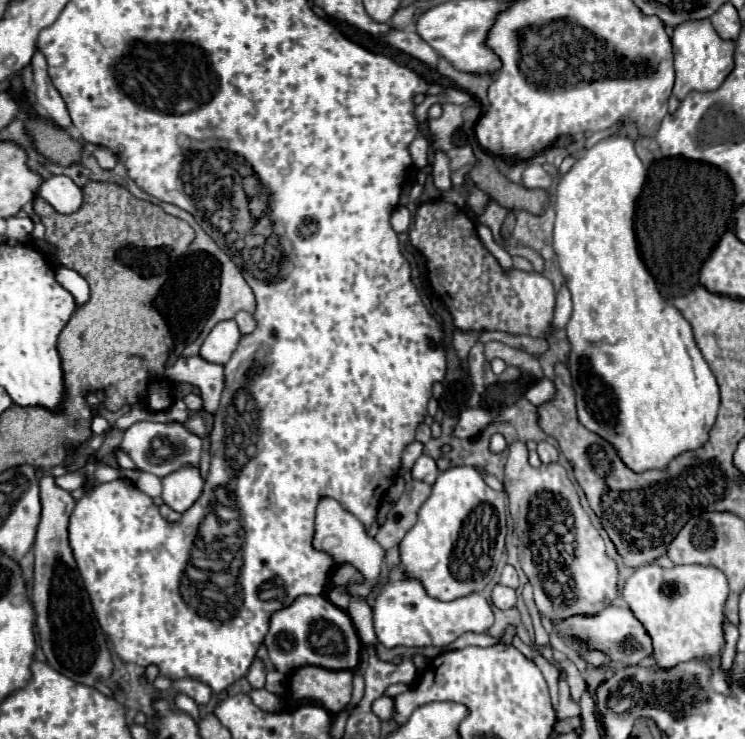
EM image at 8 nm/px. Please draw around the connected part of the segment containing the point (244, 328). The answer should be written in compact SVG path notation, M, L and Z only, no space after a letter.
M245 310L237 312L235 320L237 320L237 324L239 324L239 330L241 330L243 334L249 334L249 332L253 332L253 330L255 330L255 326L257 326L257 322L255 322L253 314L249 314L249 312L245 312Z

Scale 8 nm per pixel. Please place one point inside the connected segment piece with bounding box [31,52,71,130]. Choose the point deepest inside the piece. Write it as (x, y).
(49, 99)

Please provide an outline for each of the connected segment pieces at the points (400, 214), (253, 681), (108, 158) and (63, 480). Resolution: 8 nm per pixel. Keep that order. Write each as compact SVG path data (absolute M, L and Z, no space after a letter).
M397 206L395 212L391 214L391 226L395 232L405 232L409 230L411 224L411 212L407 210L407 206Z
M255 660L249 668L247 680L251 684L251 688L263 688L265 686L265 666L261 660Z
M97 146L97 148L93 150L93 156L95 156L95 160L99 162L101 168L115 168L115 164L117 164L117 156L115 156L109 148Z
M71 472L71 474L65 474L65 476L57 478L57 484L65 486L65 490L77 490L79 486L83 486L83 482L85 482L85 478L79 472Z

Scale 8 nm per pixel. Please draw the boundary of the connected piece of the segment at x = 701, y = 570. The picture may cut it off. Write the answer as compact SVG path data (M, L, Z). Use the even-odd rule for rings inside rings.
M647 564L627 578L621 596L651 638L651 658L655 660L657 670L671 670L681 662L717 658L721 654L725 646L725 602L729 596L727 578L721 570L713 566L661 568L659 564ZM665 582L677 582L681 590L673 594L675 586L667 586ZM665 594L673 594L673 598L665 598Z

